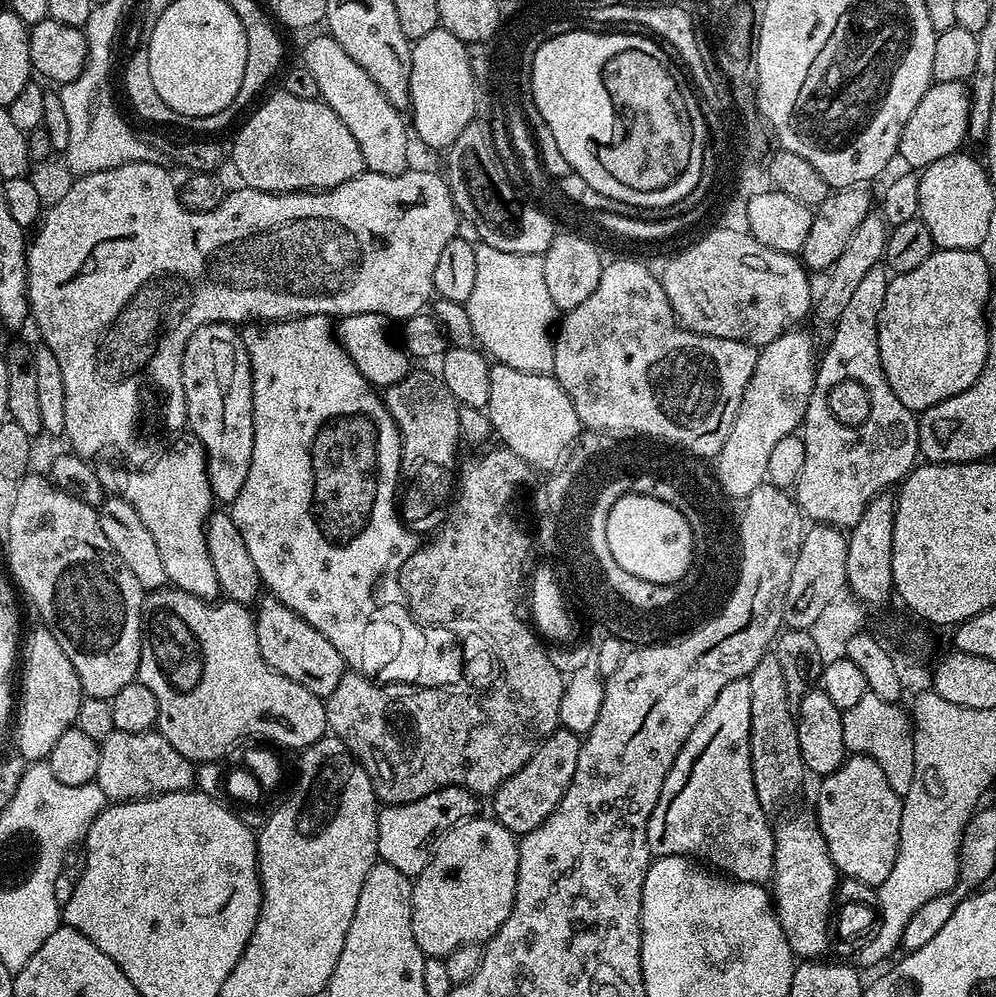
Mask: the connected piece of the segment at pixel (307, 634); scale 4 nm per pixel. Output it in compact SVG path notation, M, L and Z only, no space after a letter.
M271 594L265 595L259 601L259 608L260 613L257 611L254 616L258 650L262 650L262 658L266 658L268 665L278 674L290 678L290 682L298 682L298 686L310 690L310 694L321 698L334 694L346 671L342 654L338 654L334 645L328 639L322 638L322 634L318 634L318 630L310 626L310 622L294 614L290 606L278 602L278 598Z

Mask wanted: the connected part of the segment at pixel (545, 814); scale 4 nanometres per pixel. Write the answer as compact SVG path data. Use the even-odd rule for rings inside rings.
M557 727L551 736L546 737L544 743L536 747L536 753L510 778L498 786L496 792L491 793L491 815L506 830L510 830L517 838L524 836L530 830L542 826L554 814L558 802L566 794L570 782L574 778L574 770L578 766L581 737L575 736L570 730Z

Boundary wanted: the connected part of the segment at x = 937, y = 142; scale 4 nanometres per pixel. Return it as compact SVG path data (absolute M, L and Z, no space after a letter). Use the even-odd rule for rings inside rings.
M933 82L926 94L922 94L922 102L914 106L914 114L906 118L906 126L902 126L902 138L896 147L899 159L904 159L909 169L923 170L938 162L938 158L961 151L968 140L971 101L972 93L967 83Z

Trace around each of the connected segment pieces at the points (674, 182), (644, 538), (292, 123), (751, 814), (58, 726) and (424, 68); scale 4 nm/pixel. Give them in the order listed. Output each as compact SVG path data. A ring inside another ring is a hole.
M565 30L552 35L538 46L532 62L533 102L538 106L538 114L542 114L546 126L550 126L550 134L554 134L554 142L558 142L558 150L562 150L562 158L566 158L569 169L573 173L577 172L584 179L583 183L587 187L598 190L598 194L606 194L606 198L614 198L618 202L626 202L630 206L639 208L670 206L694 190L694 186L703 172L703 154L709 143L709 134L697 93L694 91L689 77L682 71L681 65L655 39L636 40L635 34L637 33L632 30L590 31L594 32Z
M635 495L618 498L606 518L606 539L615 561L622 569L646 582L678 582L692 565L690 524L674 506L658 498Z
M283 90L267 96L251 109L252 117L241 126L236 141L230 144L230 164L236 167L247 187L257 188L259 192L311 192L337 188L365 171L362 150L358 150L354 134L350 134L346 122L342 122L323 100L298 98Z
M745 678L730 682L730 686L714 698L714 706L710 706L702 722L694 726L674 766L670 766L670 774L666 774L666 782L662 782L662 794L658 794L658 802L650 814L648 850L653 857L695 858L725 877L767 885L772 879L776 845L774 828L771 823L768 825L768 820L769 813L762 810L754 790L750 758L750 682Z
M36 626L28 641L23 641L22 664L23 660L24 669L18 672L18 707L14 712L15 751L28 762L44 762L50 750L54 750L54 742L75 725L80 704L86 697L70 658L66 658L48 628Z
M435 28L426 34L426 38L415 41L412 44L412 61L410 62L410 128L416 136L428 148L451 148L454 138L466 130L466 126L477 119L478 99L476 93L475 78L471 74L468 61L469 45L463 44L450 30Z

